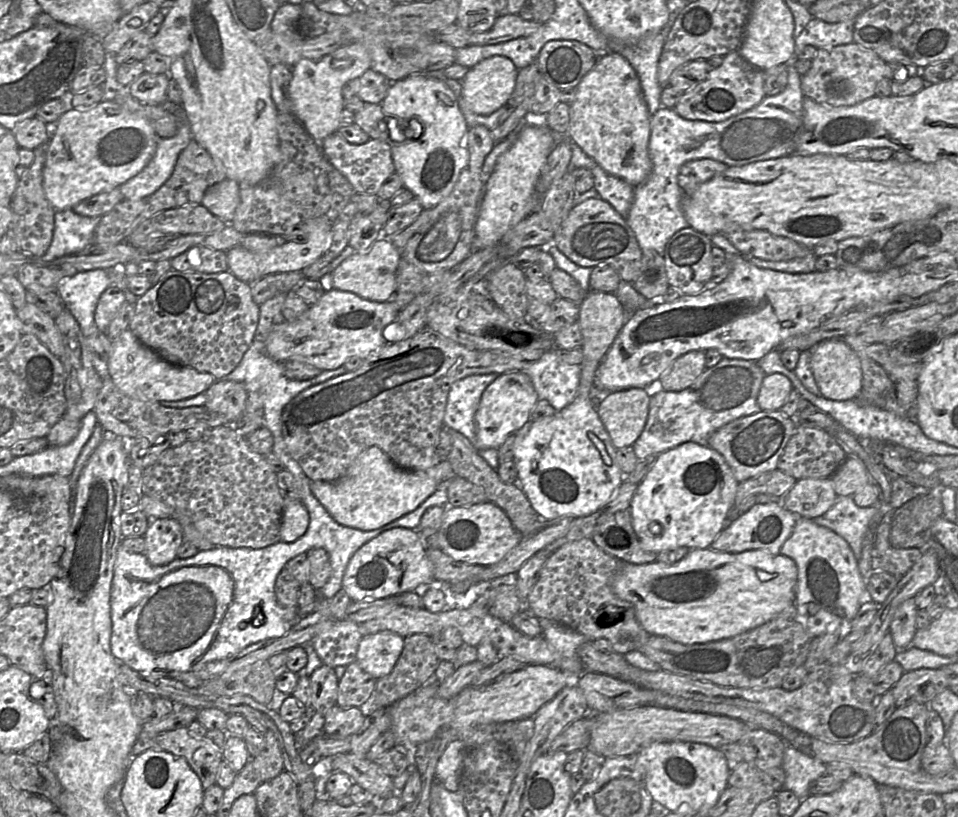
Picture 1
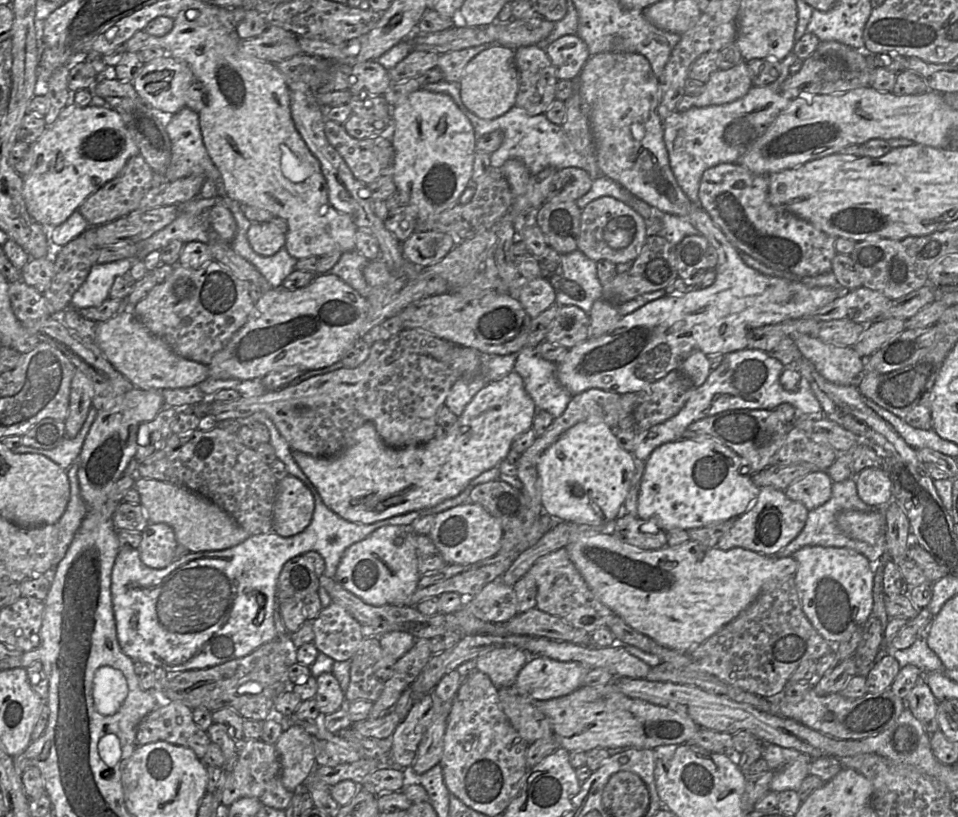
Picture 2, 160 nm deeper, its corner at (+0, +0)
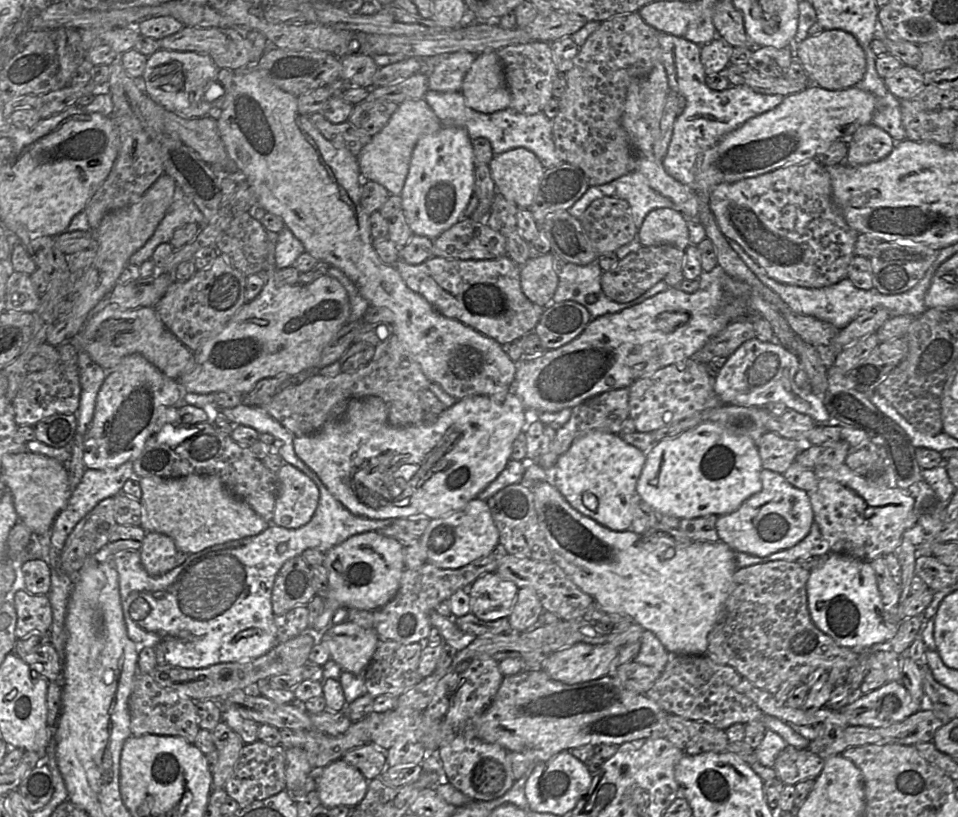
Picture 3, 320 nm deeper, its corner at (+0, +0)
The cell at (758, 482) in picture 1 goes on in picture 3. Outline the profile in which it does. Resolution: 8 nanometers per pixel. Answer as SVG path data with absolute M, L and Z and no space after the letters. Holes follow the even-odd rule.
M845 440L808 446L797 455L795 462L810 469L835 467L845 462L849 449L850 445Z

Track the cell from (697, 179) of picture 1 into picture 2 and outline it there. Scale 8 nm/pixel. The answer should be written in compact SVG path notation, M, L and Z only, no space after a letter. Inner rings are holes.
M737 162L721 163L703 173L699 205L739 252L750 255L764 265L804 277L831 272L832 260L837 255L836 238L772 205L768 188L768 175L751 173Z

